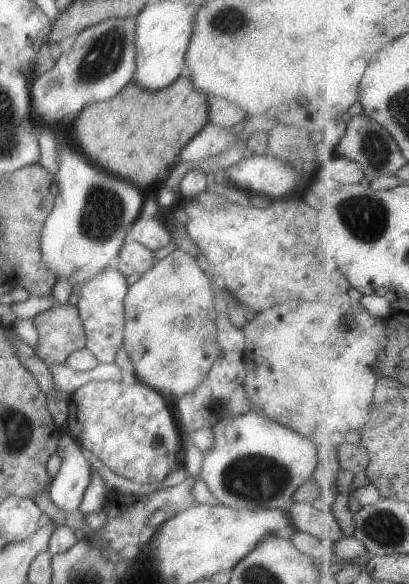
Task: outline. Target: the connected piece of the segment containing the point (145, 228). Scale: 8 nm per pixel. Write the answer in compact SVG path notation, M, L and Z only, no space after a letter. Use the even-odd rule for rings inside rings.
M136 218L130 225L127 239L132 239L153 252L171 241L170 234L156 218Z

